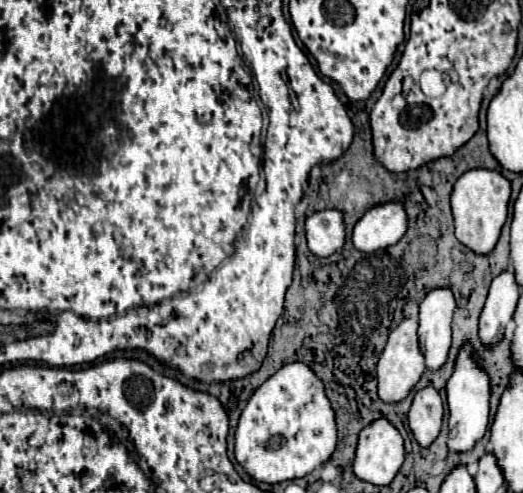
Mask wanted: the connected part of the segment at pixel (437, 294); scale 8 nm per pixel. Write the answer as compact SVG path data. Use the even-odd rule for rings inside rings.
M432 288L420 302L420 348L428 370L438 370L450 350L450 322L456 302L450 288Z

